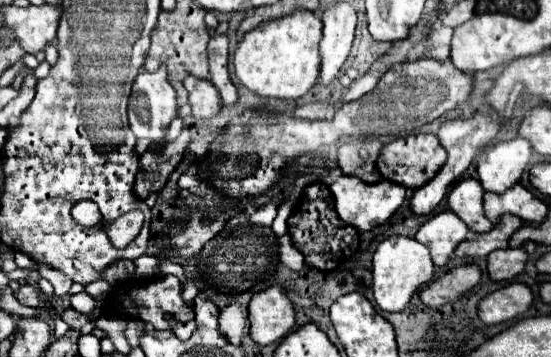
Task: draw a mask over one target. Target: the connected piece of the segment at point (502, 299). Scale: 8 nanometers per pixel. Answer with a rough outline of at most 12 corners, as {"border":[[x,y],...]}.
{"border":[[513,282],[479,302],[489,326],[525,314],[531,288]]}

